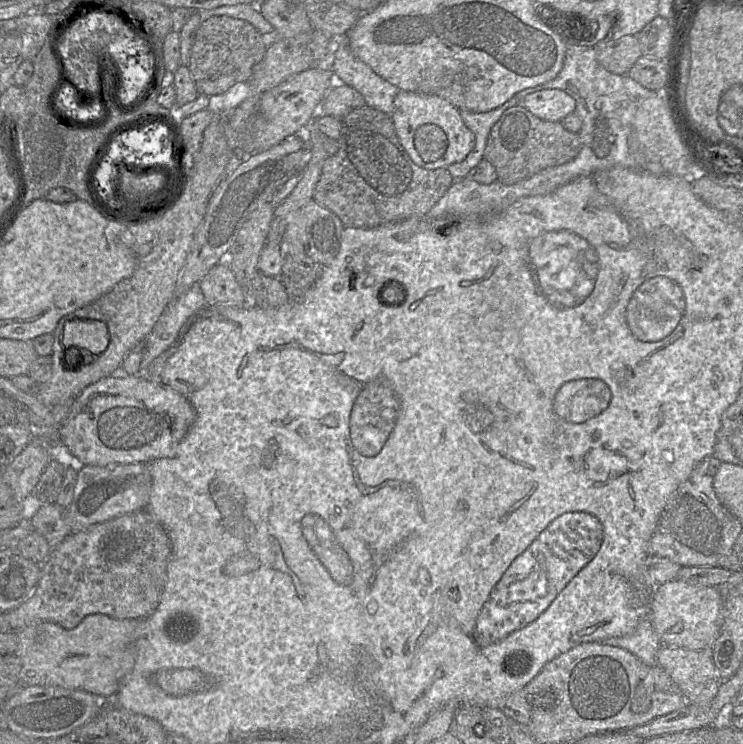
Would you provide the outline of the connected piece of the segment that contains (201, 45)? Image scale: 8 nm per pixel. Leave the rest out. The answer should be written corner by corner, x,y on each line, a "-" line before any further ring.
213,16
203,20
197,30
188,69
199,94
219,95
236,83
249,81
253,67
264,58
266,50
263,36
249,22

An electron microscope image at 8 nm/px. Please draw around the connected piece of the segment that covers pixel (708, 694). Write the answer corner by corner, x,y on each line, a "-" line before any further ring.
663,644
657,664
678,684
687,702
709,705
718,694
721,679
710,650
690,650

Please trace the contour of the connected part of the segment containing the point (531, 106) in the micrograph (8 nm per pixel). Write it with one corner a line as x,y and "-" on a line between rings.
542,89
528,94
523,106
542,120
561,122
575,111
576,102
563,90

